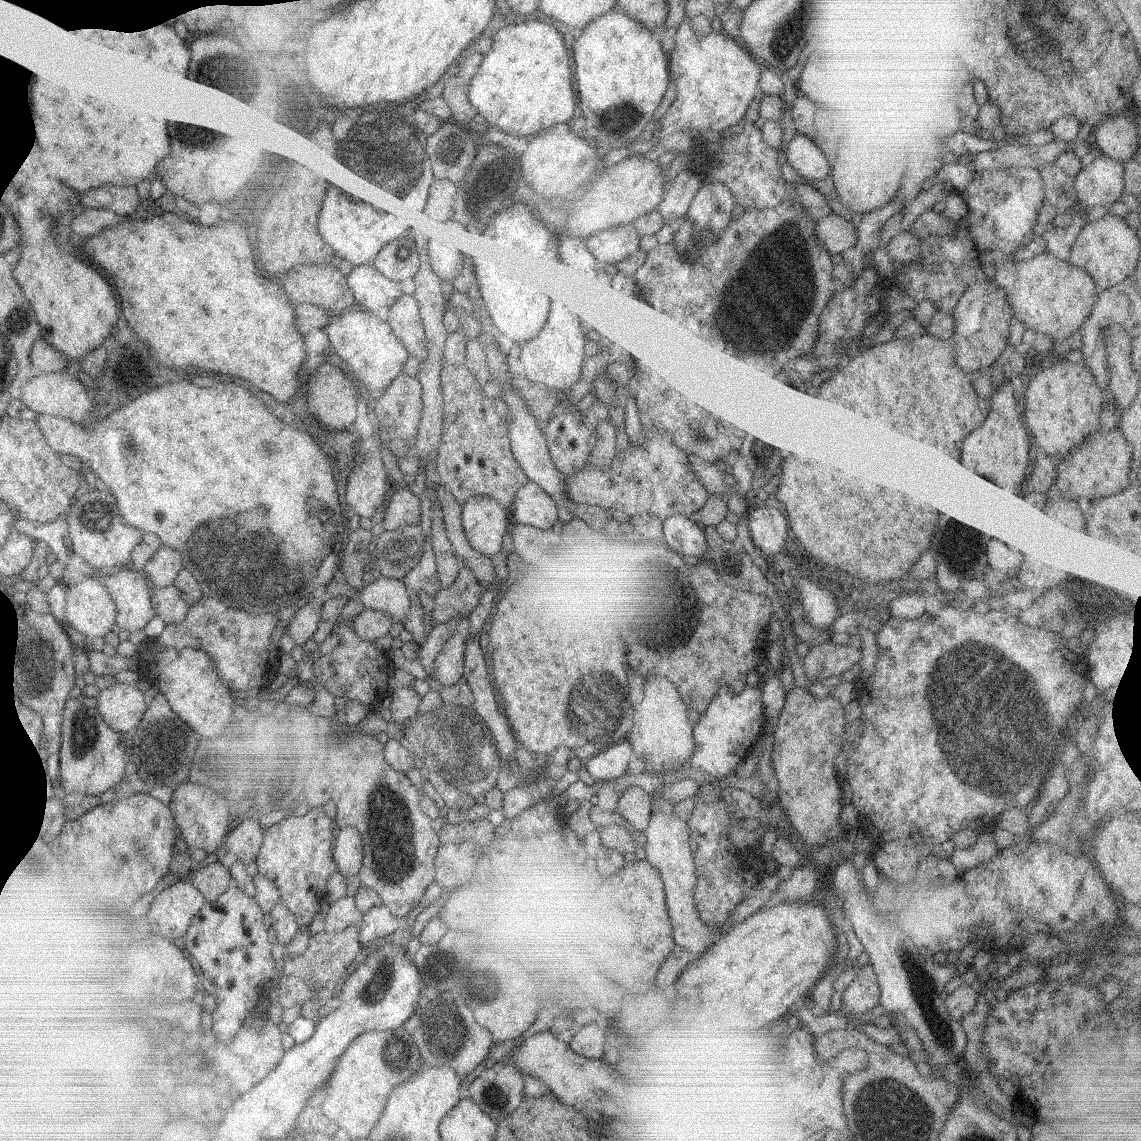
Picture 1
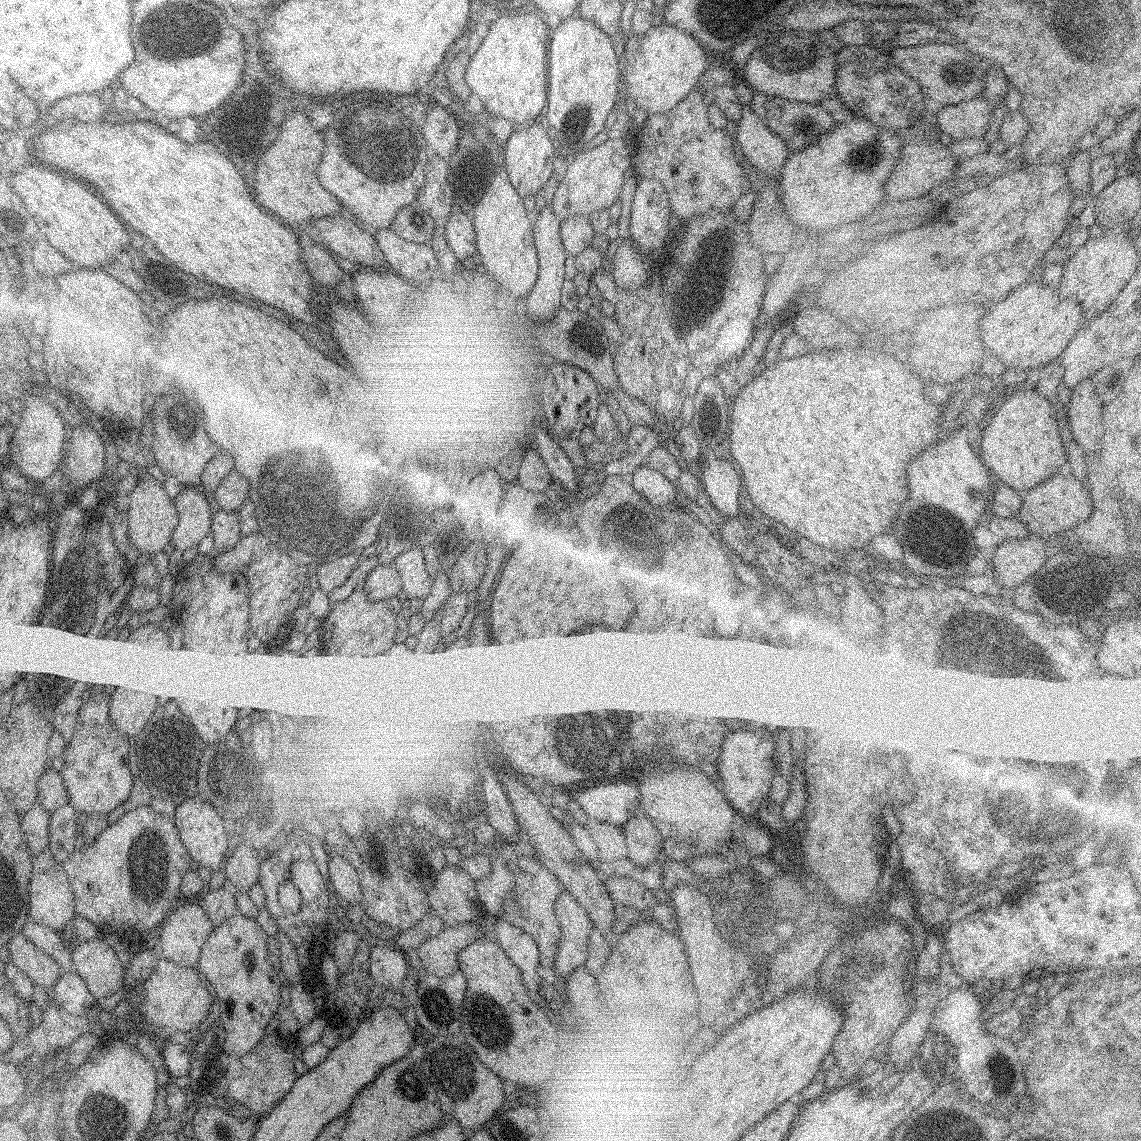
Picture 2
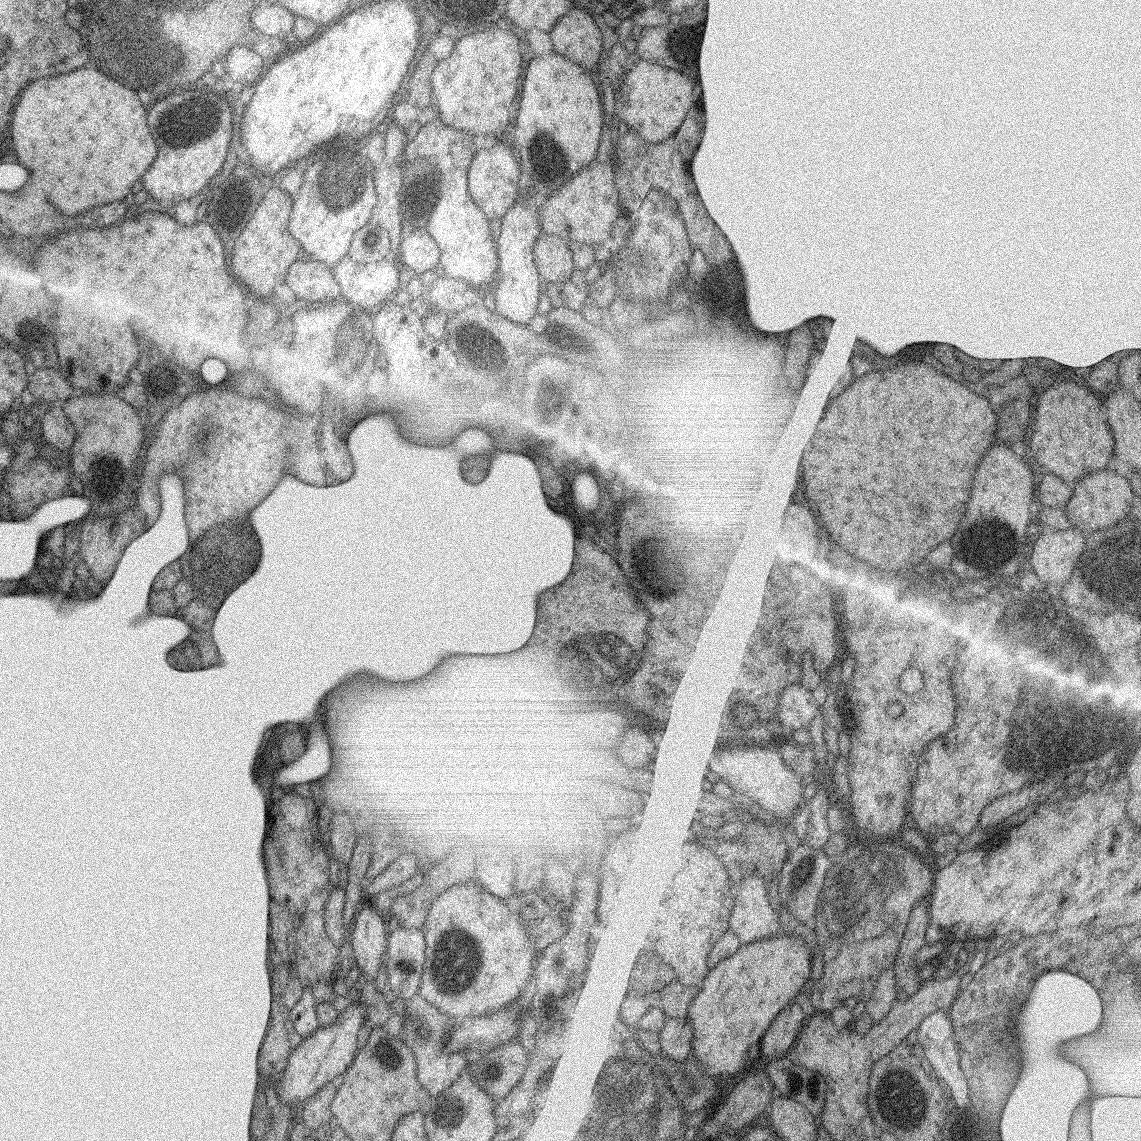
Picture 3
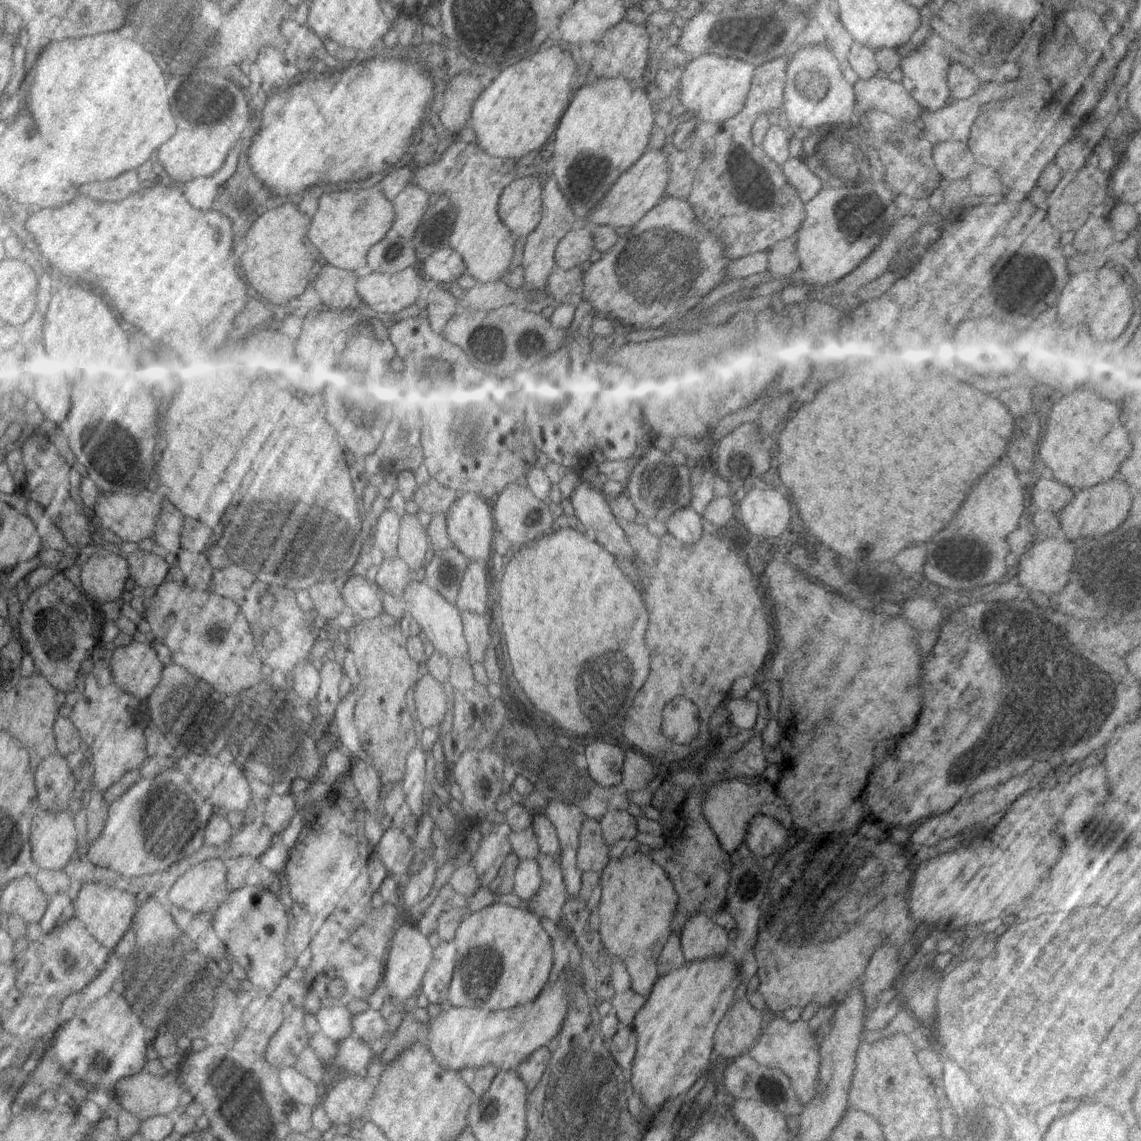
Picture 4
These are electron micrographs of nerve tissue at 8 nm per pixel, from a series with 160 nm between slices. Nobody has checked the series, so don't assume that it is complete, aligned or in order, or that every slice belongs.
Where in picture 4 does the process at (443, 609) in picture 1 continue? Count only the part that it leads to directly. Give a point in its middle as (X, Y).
(473, 595)

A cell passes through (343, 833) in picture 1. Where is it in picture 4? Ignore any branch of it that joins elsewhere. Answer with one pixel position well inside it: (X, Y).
(396, 852)

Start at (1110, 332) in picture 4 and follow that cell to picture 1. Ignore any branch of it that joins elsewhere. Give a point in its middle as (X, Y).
(1109, 249)

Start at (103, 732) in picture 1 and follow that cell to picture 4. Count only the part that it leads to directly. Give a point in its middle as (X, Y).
(109, 718)

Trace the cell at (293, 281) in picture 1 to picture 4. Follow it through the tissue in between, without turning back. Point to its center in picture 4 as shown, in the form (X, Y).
(336, 287)

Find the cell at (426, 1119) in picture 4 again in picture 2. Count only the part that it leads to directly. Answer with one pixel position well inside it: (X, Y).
(403, 1103)

